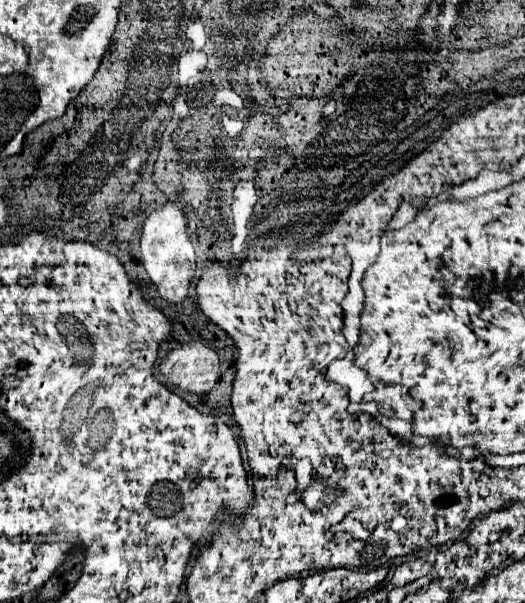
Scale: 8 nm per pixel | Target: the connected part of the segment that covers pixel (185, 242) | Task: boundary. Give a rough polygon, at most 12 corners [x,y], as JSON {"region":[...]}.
{"region":[[179,200],[145,220],[141,262],[159,298],[187,298],[197,264]]}

